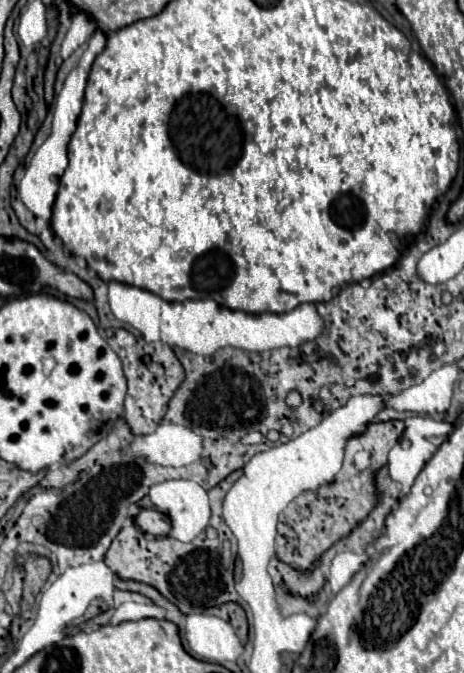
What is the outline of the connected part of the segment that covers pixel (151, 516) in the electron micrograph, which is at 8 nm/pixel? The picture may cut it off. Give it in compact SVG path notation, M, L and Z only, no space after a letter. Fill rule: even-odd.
M141 510L135 516L135 524L151 536L169 536L171 532L171 520L167 520L167 516L157 510Z

